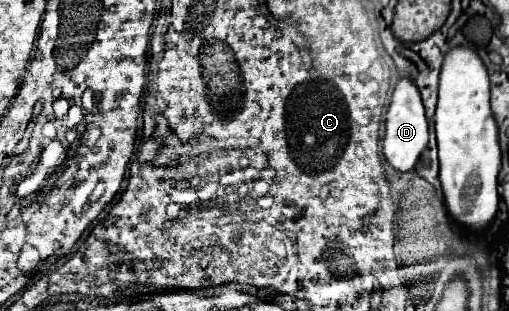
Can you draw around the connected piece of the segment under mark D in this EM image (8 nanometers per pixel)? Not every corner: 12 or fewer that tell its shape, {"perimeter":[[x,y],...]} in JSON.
{"perimeter":[[400,77],[386,113],[384,157],[414,169],[428,121],[412,77]]}

